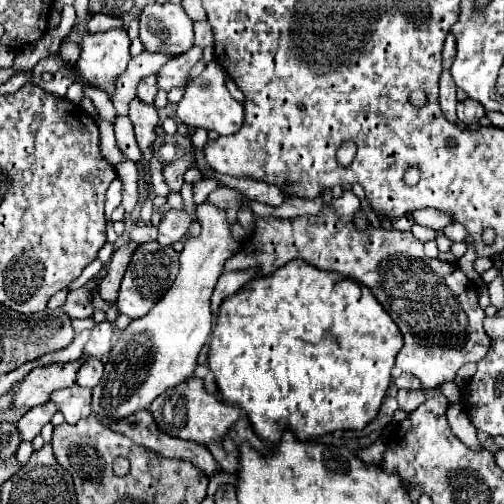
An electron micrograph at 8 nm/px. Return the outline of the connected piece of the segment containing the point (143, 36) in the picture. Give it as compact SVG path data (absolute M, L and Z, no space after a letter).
M149 3L139 15L139 39L151 53L169 53L177 57L193 47L193 21L187 17L181 5Z

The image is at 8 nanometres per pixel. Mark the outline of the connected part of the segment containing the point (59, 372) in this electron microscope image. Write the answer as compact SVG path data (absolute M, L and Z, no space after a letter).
M83 355L77 361L49 363L43 367L35 367L21 381L21 387L19 387L13 403L19 407L29 407L29 409L35 405L45 405L55 389L71 387L75 383L77 371L81 369L81 365L87 359L89 359L89 355Z

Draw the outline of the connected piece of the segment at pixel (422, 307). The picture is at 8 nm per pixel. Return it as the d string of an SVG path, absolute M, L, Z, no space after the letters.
M345 189L345 193L333 201L333 209L323 207L319 217L295 217L295 219L281 219L281 217L259 217L255 215L255 231L249 239L245 239L239 251L227 259L225 271L247 271L259 269L259 275L269 275L283 267L293 259L303 259L319 269L337 271L343 277L349 277L373 291L377 301L383 309L391 315L397 323L399 331L403 333L405 345L397 355L397 367L415 375L423 387L433 389L445 381L455 381L457 369L465 363L477 363L487 353L491 339L483 331L485 311L477 303L477 287L471 279L465 277L463 271L455 263L445 263L439 259L427 259L423 253L423 241L419 241L411 231L397 231L397 229L375 229L369 227L367 233L361 233L353 225L353 215L359 209L359 199Z

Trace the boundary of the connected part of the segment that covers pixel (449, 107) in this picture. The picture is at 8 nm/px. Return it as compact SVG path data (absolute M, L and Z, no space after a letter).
M443 73L441 75L441 89L439 89L439 105L441 105L441 111L443 115L451 121L451 123L457 123L457 113L455 113L455 105L457 105L457 99L455 99L455 83L451 79L451 73Z

